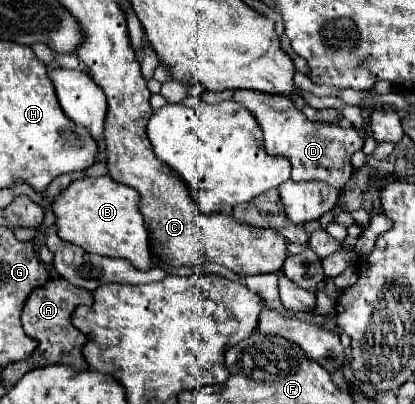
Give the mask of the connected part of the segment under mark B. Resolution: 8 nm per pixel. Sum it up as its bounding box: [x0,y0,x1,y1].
[52,176,150,268]

